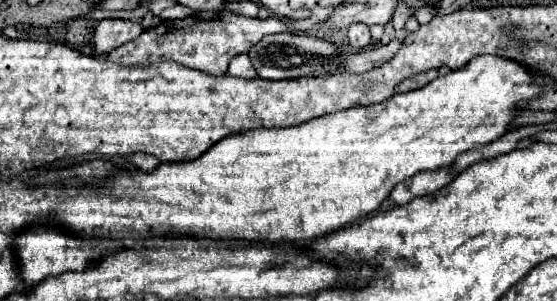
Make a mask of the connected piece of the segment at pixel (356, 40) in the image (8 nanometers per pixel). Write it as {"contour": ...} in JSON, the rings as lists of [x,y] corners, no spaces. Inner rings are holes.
{"contour":[[[355,23],[349,27],[349,43],[355,51],[361,51],[371,43],[371,33],[365,23]]]}

